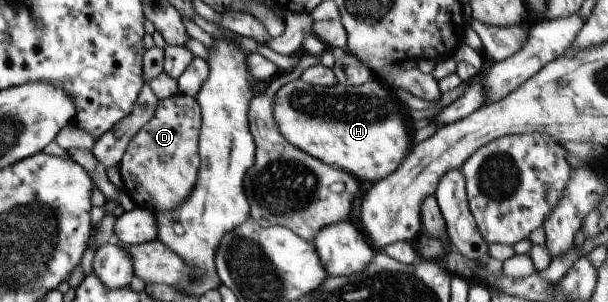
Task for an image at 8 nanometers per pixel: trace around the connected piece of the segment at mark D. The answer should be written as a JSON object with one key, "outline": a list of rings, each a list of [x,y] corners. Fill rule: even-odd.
{"outline":[[[177,94],[160,100],[147,125],[130,141],[118,164],[124,190],[137,208],[156,212],[180,206],[193,191],[200,166],[201,110],[194,97]]]}

